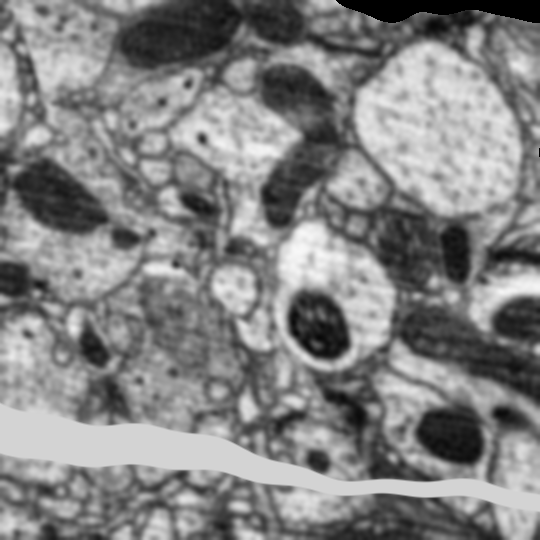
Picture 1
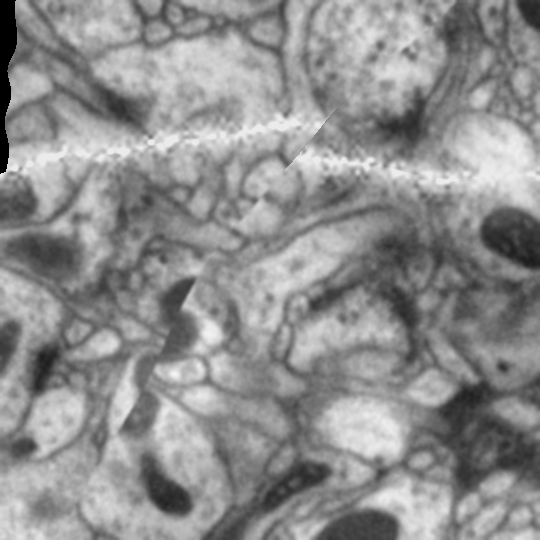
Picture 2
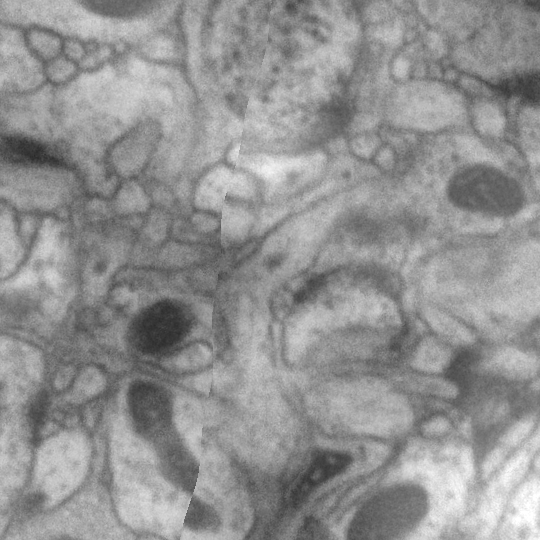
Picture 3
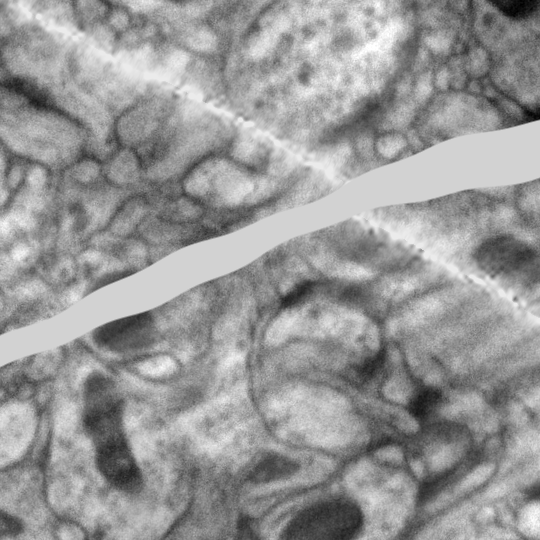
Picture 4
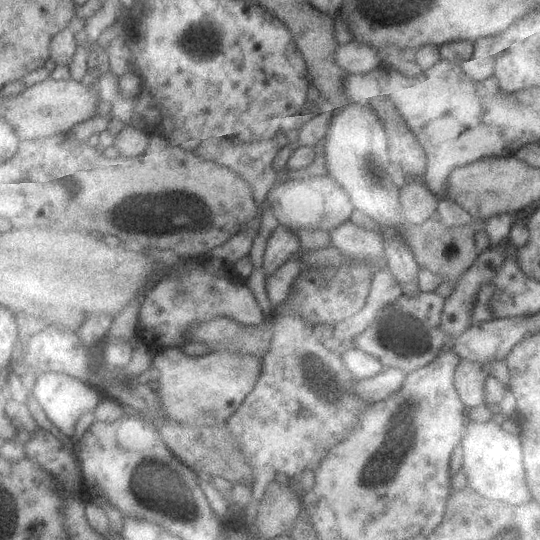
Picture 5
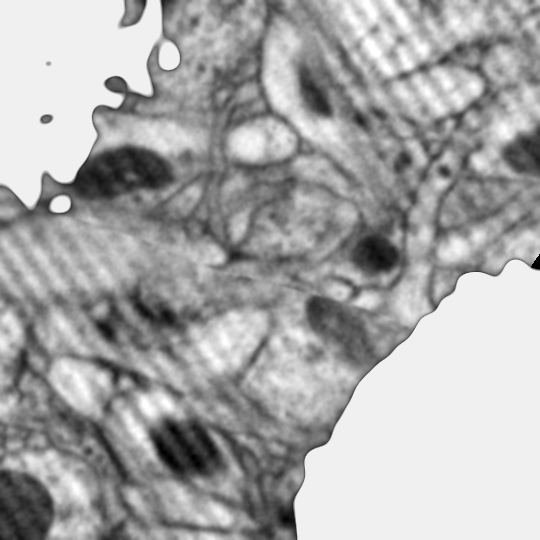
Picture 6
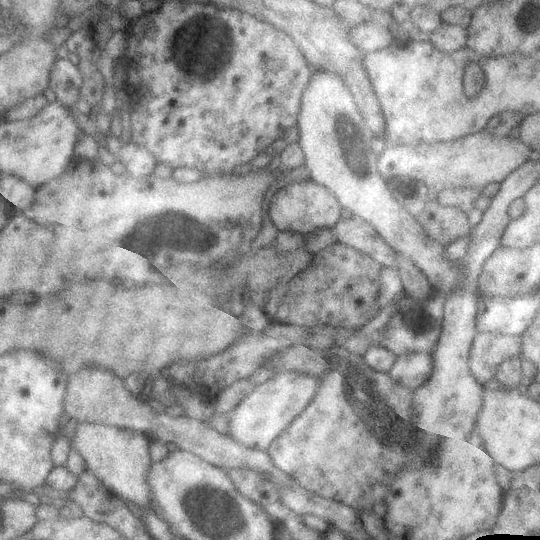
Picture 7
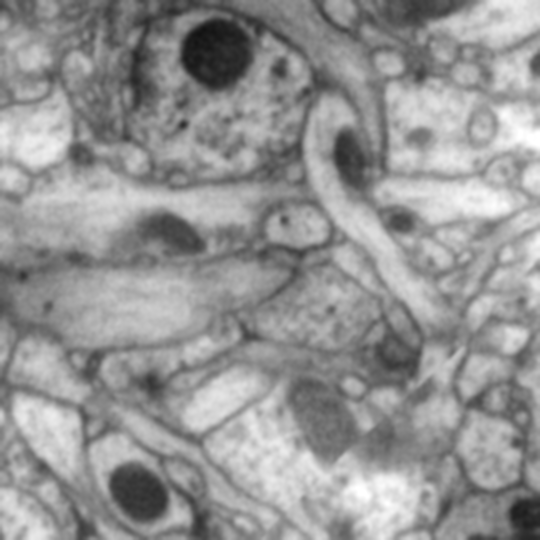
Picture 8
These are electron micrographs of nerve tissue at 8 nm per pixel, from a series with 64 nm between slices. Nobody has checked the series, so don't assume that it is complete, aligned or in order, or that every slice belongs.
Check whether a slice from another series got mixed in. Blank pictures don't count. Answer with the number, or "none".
1

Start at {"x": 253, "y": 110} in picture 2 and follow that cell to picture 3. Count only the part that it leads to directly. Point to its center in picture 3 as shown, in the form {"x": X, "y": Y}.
{"x": 74, "y": 123}

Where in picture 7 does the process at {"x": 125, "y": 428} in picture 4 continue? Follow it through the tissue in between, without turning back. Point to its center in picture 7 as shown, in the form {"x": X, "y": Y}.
{"x": 433, "y": 508}

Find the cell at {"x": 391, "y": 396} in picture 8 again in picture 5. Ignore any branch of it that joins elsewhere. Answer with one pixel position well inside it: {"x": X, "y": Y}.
{"x": 381, "y": 389}

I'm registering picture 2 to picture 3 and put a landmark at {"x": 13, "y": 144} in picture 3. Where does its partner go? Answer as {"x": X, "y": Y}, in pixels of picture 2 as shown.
{"x": 95, "y": 92}

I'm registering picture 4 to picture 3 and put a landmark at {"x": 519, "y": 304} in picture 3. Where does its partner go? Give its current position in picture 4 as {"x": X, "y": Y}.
{"x": 499, "y": 359}

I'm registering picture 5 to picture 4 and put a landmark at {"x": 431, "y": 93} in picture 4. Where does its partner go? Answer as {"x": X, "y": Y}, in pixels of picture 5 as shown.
{"x": 100, "y": 85}

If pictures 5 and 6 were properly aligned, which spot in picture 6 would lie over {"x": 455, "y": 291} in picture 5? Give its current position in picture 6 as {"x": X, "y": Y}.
{"x": 413, "y": 203}

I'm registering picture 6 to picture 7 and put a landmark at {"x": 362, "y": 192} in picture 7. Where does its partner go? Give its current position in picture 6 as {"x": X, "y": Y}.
{"x": 322, "y": 126}

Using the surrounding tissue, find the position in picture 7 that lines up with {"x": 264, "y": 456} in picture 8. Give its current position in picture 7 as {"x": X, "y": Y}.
{"x": 331, "y": 455}

